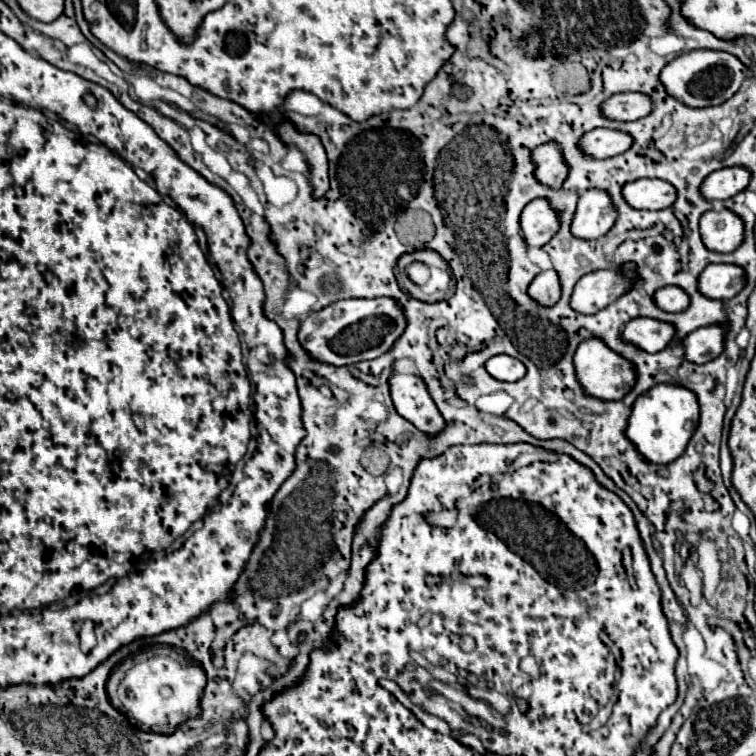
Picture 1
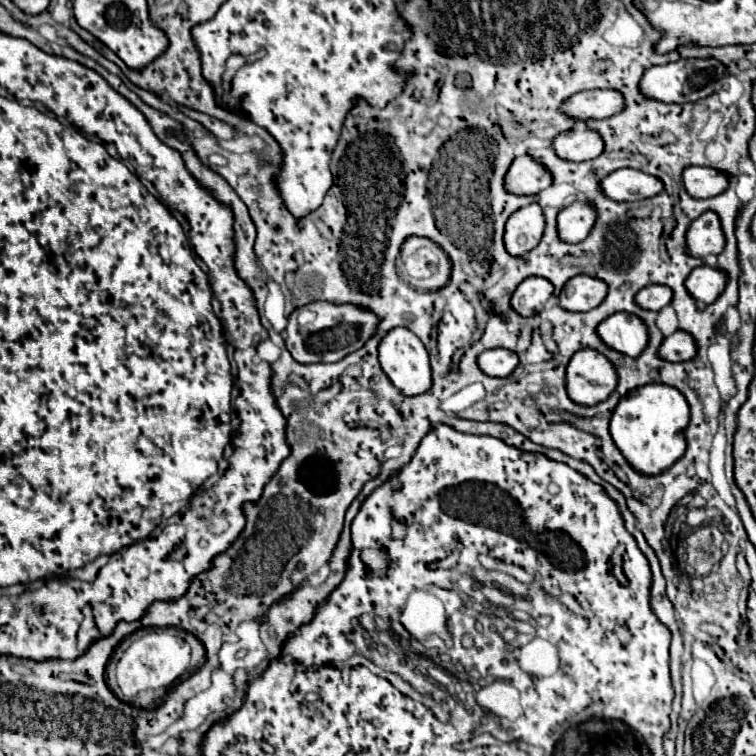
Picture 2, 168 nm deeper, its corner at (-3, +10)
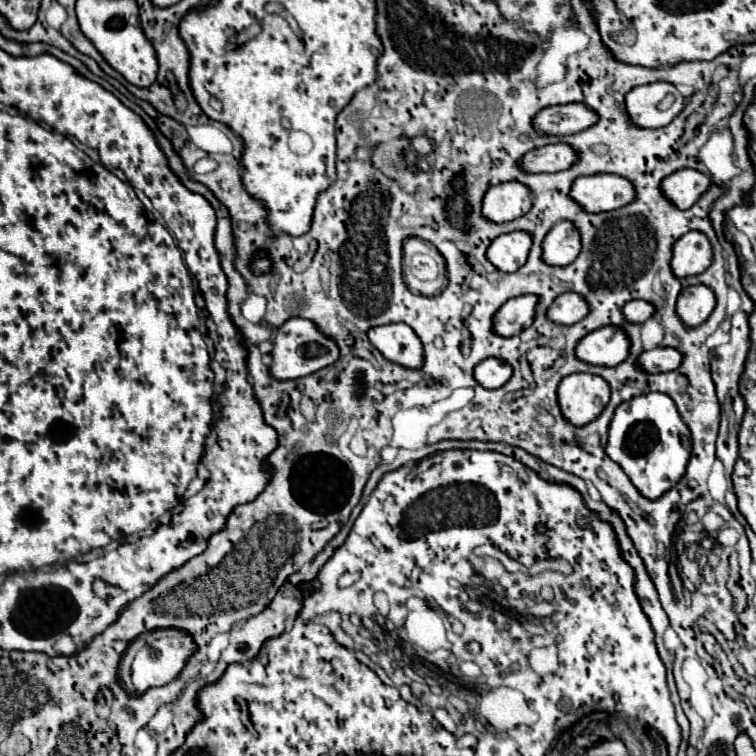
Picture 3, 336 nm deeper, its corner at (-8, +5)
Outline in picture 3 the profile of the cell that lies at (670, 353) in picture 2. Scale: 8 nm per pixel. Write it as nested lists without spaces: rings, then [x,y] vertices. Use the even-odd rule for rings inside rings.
[[[650,349],[650,351],[642,351],[640,357],[636,359],[636,367],[646,371],[646,373],[666,373],[666,371],[674,371],[680,365],[682,355],[676,349]]]

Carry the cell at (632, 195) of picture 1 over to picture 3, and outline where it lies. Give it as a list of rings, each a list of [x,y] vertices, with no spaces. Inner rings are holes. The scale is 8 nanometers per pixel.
[[[596,173],[588,177],[576,177],[570,197],[588,213],[604,213],[634,201],[634,187],[626,177]]]

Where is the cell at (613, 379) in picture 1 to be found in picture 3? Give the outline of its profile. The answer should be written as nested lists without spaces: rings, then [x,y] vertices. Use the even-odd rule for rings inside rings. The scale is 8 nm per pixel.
[[[574,373],[558,385],[558,405],[564,419],[576,427],[594,421],[610,399],[608,383],[598,375]]]

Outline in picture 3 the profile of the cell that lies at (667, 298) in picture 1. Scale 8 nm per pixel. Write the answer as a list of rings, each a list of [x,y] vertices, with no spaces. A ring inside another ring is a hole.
[[[628,301],[624,307],[622,307],[622,313],[624,313],[624,319],[626,321],[632,321],[632,323],[644,323],[646,319],[650,319],[654,315],[654,307],[648,303],[648,301]]]

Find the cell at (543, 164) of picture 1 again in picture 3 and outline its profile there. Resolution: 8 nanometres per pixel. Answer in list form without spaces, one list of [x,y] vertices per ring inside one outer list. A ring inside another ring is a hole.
[[[518,181],[500,183],[492,189],[488,189],[488,193],[484,195],[484,201],[482,201],[484,219],[496,221],[496,223],[514,221],[514,219],[522,217],[524,213],[528,213],[530,207],[532,207],[532,195]]]

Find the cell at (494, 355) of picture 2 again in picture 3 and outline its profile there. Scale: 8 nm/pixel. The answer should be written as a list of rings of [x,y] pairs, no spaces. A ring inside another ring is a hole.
[[[490,357],[484,359],[482,363],[476,365],[474,369],[474,379],[484,387],[484,389],[498,389],[502,387],[508,379],[512,377],[512,367],[504,363],[502,359]]]

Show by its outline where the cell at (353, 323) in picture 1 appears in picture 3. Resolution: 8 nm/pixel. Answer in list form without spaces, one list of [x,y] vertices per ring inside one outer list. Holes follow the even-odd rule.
[[[300,317],[288,319],[284,325],[280,325],[272,343],[274,343],[274,347],[270,351],[272,363],[268,365],[268,371],[278,381],[290,381],[290,379],[298,379],[298,377],[316,373],[318,369],[332,365],[338,359],[338,347],[334,345],[334,341],[324,337],[312,321],[300,319]]]

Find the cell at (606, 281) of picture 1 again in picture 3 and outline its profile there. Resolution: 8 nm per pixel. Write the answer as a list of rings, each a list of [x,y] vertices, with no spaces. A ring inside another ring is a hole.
[[[564,293],[548,307],[546,317],[556,325],[574,325],[588,315],[588,305],[578,293]]]

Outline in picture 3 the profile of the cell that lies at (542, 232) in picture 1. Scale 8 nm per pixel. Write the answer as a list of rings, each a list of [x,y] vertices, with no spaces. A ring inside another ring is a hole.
[[[524,231],[506,233],[496,237],[496,241],[492,241],[486,257],[502,273],[514,273],[526,263],[530,247],[532,247],[532,237],[528,233]]]

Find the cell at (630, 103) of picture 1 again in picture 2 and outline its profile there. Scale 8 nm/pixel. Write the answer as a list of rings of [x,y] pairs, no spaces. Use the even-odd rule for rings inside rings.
[[[611,88],[579,92],[571,96],[563,106],[563,112],[577,120],[609,118],[621,110],[623,110],[623,94]]]

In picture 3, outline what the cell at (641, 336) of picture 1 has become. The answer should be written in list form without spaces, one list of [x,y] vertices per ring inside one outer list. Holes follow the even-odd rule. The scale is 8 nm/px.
[[[602,327],[584,335],[576,345],[576,357],[588,365],[614,367],[628,357],[630,341],[618,327]]]

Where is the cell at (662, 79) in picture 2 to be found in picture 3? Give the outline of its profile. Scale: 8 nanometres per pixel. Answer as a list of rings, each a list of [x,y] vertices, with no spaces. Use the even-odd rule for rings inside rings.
[[[670,83],[640,85],[626,93],[624,107],[628,109],[628,121],[632,121],[632,125],[640,129],[658,129],[668,125],[682,111],[684,95],[680,95]],[[668,95],[672,95],[674,101],[668,105],[668,109],[658,109],[658,103]]]

